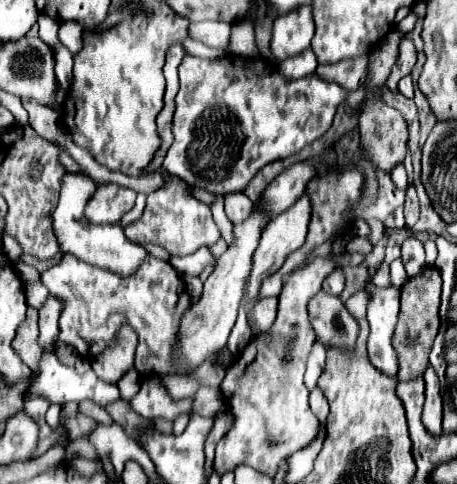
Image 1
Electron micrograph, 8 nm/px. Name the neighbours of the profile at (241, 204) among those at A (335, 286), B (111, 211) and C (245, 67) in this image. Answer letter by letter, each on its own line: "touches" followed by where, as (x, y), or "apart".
A: apart
B: apart
C: touches (233, 192)

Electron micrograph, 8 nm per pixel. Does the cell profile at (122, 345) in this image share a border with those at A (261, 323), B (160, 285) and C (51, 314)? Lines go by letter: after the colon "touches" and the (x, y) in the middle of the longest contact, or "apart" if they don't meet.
A: apart
B: touches (115, 335)
C: apart

